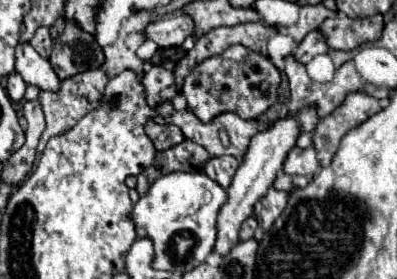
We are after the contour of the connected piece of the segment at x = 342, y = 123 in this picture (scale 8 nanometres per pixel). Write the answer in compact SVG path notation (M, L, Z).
M351 93L341 107L337 107L329 117L325 117L325 121L317 123L313 147L335 153L347 131L359 127L379 111L381 105L377 99L365 97L365 93Z

